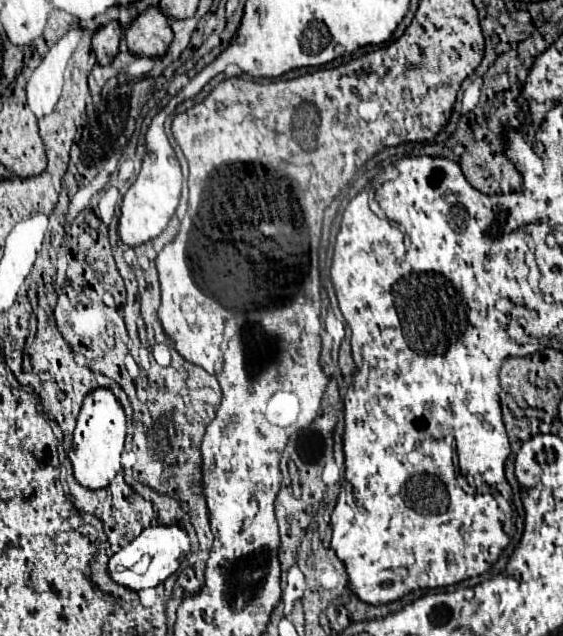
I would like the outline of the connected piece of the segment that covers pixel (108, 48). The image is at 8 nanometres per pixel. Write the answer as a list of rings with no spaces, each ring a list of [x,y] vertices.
[[[115,20],[95,32],[91,48],[101,66],[109,66],[111,60],[117,56],[121,34],[123,34],[123,30],[121,30],[119,22],[115,22]]]

